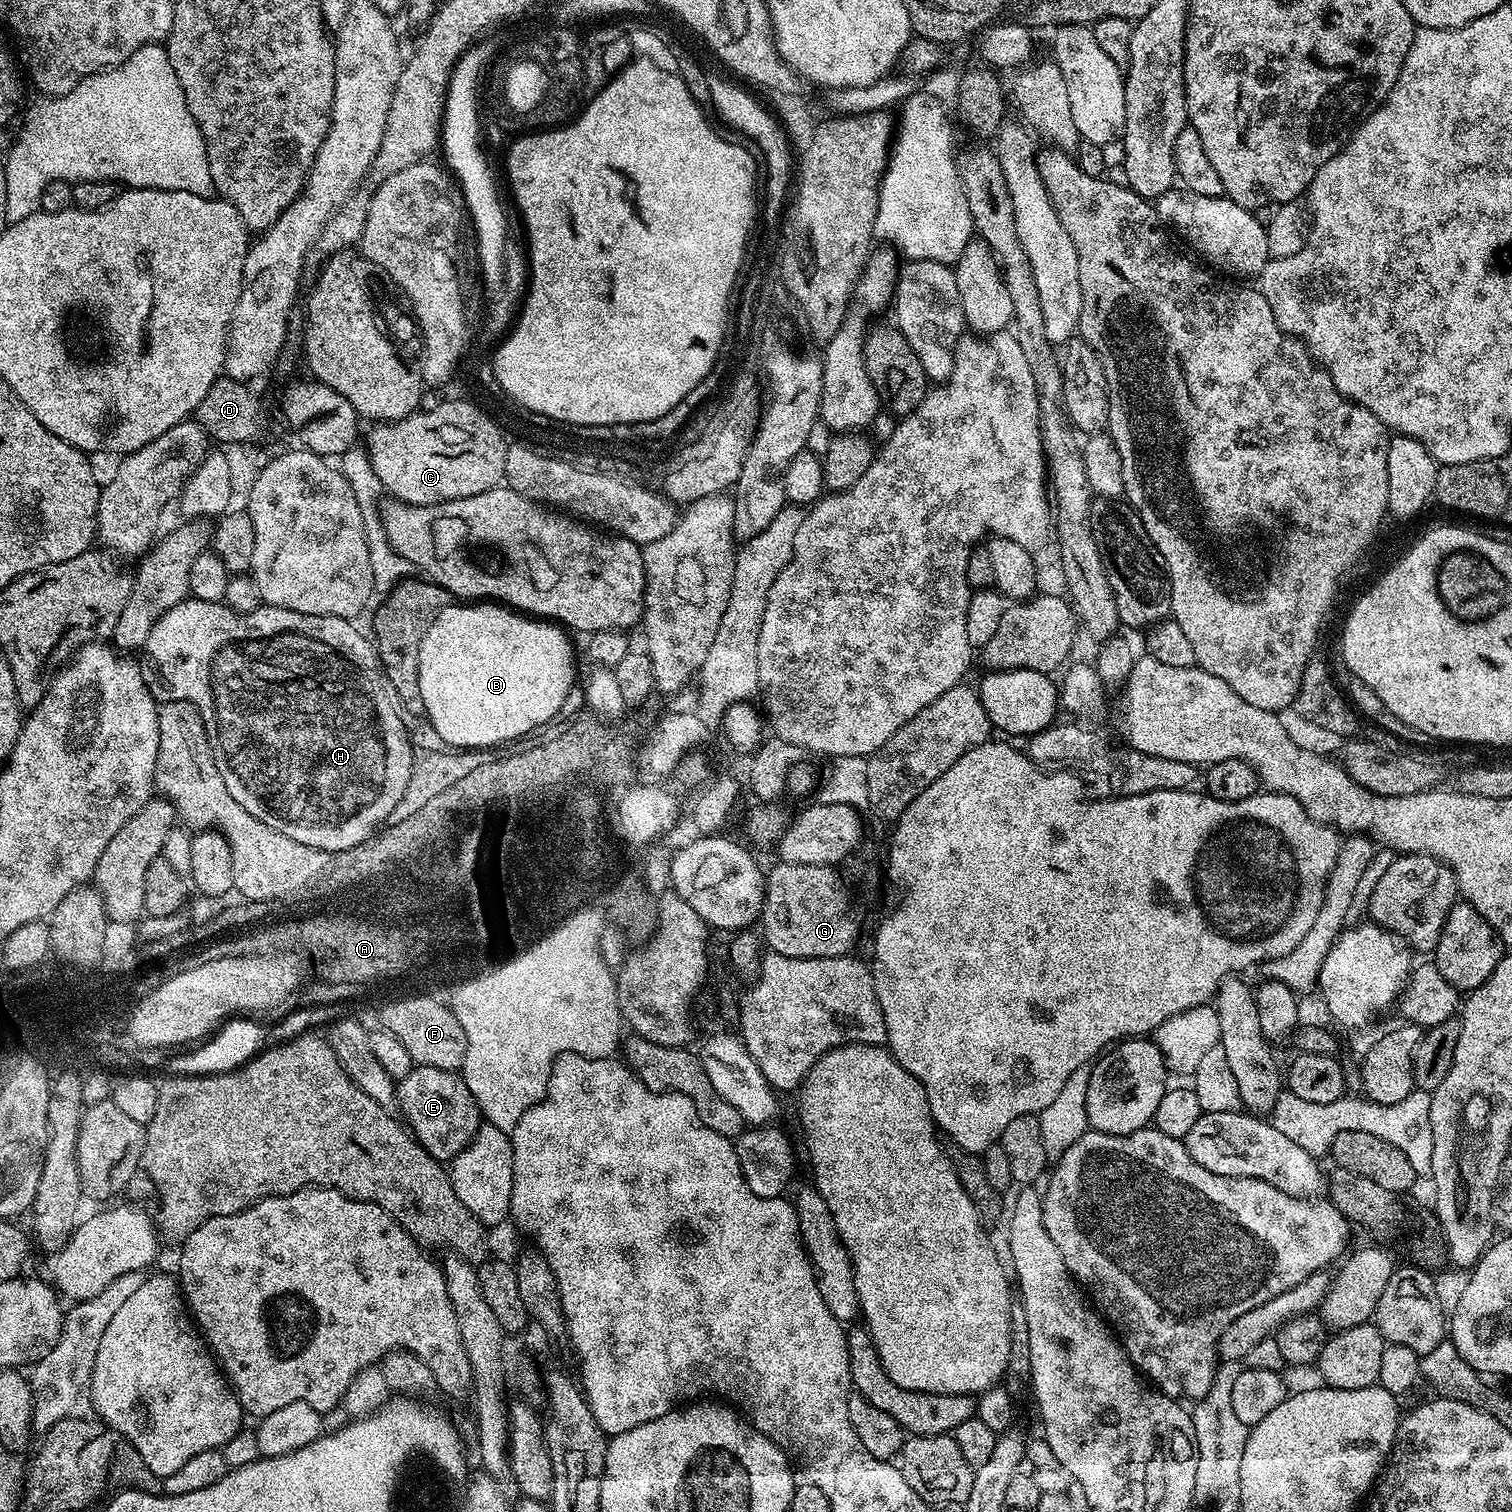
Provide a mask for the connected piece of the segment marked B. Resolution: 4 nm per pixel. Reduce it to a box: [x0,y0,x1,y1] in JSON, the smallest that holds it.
[418,602,576,750]

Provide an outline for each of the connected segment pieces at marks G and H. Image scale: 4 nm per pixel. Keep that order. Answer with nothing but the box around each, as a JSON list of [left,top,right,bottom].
[[758,862,860,960],[142,598,414,851]]

